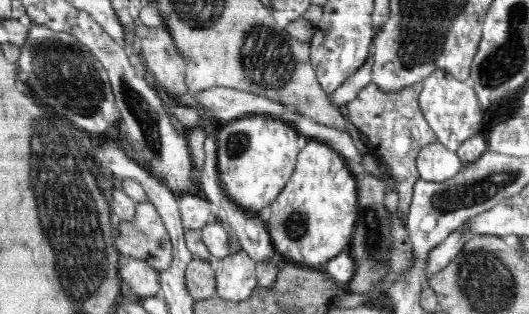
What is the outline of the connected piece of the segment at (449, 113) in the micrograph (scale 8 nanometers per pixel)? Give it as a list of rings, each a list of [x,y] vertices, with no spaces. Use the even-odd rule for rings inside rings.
[[[437,70],[433,71],[422,84],[419,107],[428,125],[437,134],[438,141],[447,149],[455,152],[465,139],[483,131],[480,103],[468,81],[459,81],[445,70]]]

